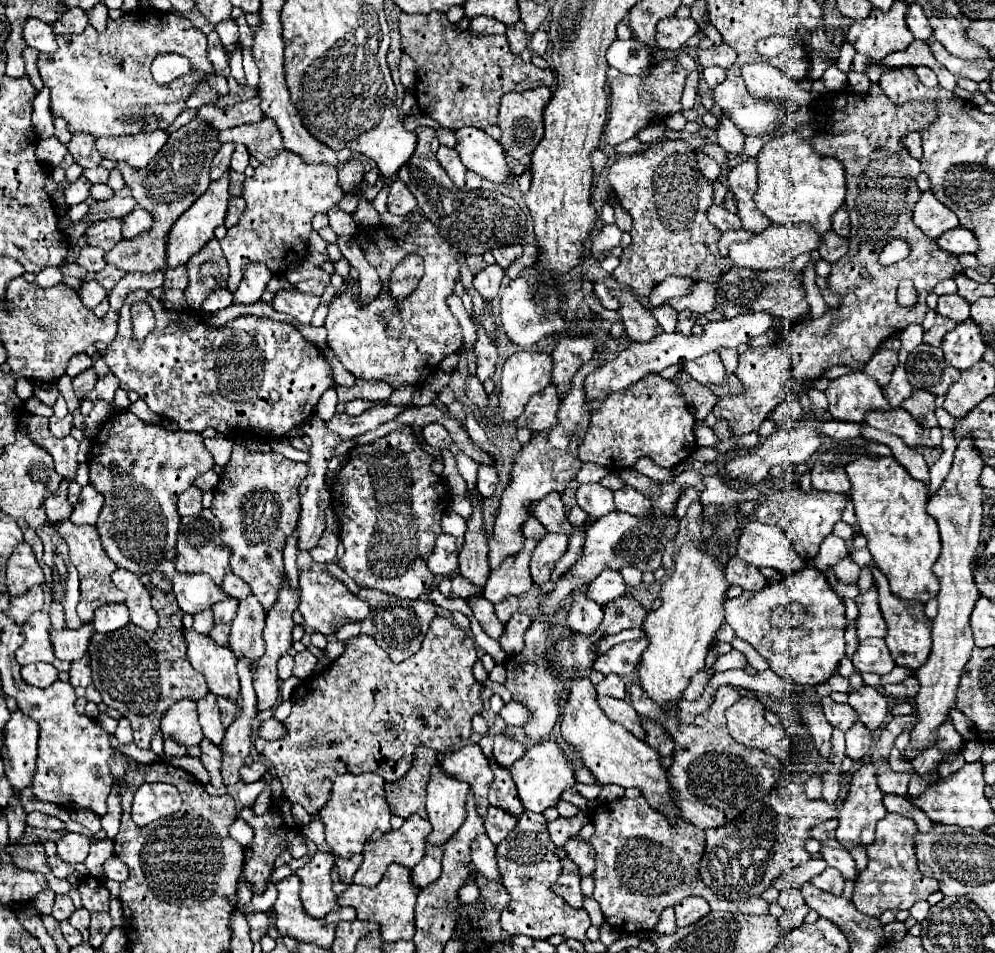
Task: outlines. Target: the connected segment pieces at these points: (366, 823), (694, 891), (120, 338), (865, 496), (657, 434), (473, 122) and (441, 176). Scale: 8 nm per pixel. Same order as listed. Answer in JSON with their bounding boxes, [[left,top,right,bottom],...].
[[319,774,391,858],[591,796,769,934],[105,290,331,438],[845,456,941,602],[579,374,697,470],[399,12,553,128],[397,128,527,254]]

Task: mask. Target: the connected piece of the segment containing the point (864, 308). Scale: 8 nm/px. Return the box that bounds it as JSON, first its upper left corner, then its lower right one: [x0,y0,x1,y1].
[713,82,963,436]

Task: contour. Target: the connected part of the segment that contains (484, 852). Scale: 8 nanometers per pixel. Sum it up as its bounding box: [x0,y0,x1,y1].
[471,836,503,882]

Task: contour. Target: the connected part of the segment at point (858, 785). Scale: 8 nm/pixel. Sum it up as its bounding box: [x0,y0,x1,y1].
[837,762,887,848]

